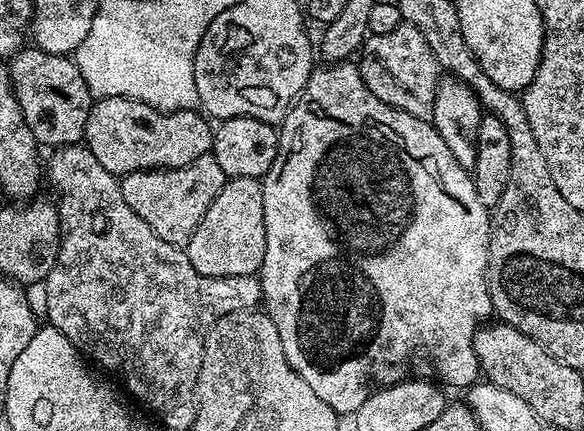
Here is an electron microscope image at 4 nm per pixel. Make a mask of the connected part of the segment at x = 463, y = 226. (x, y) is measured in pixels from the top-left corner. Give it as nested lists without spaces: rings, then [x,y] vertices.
[[[328,63],[323,67],[325,69],[313,68],[306,87],[284,116],[278,129],[278,155],[270,171],[262,179],[266,255],[258,276],[262,305],[274,327],[278,327],[282,351],[286,351],[290,367],[298,371],[302,379],[306,379],[306,384],[313,389],[314,395],[318,395],[318,399],[322,399],[322,403],[329,405],[337,415],[354,415],[376,390],[409,380],[413,374],[441,377],[436,379],[445,386],[453,385],[460,391],[467,390],[469,385],[475,385],[482,377],[478,355],[474,355],[474,335],[493,316],[488,290],[488,244],[492,230],[489,206],[478,199],[471,172],[463,169],[458,159],[454,159],[450,147],[446,147],[446,139],[438,135],[431,120],[415,117],[382,103],[382,99],[378,99],[378,95],[374,95],[374,91],[366,87],[355,64]]]

